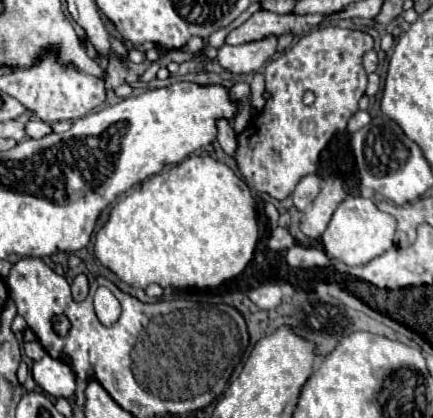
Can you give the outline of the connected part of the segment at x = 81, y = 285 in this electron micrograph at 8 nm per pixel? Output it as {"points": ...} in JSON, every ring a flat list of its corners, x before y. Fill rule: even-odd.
{"points":[[85,274,75,276,75,280,73,280,73,284,71,284,71,290,73,290,73,298,75,298,77,302,81,302,81,300,87,296,87,292,89,292,87,276,85,276]]}

